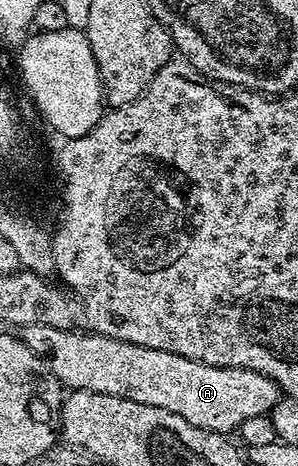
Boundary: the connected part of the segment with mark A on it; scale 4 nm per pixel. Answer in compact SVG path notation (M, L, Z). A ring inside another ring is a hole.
M40 323L22 328L21 338L23 344L29 349L33 349L37 358L42 359L43 364L58 377L64 388L71 391L105 393L109 397L125 397L129 401L137 401L141 405L169 409L169 413L177 413L177 417L185 417L185 421L189 421L189 425L200 427L203 431L234 432L249 417L268 414L279 404L281 398L281 392L276 383L253 369L214 367L198 363L189 357L181 357L177 353L149 349L145 345L133 345L120 339L110 339L104 335L80 333L75 329L62 331Z

